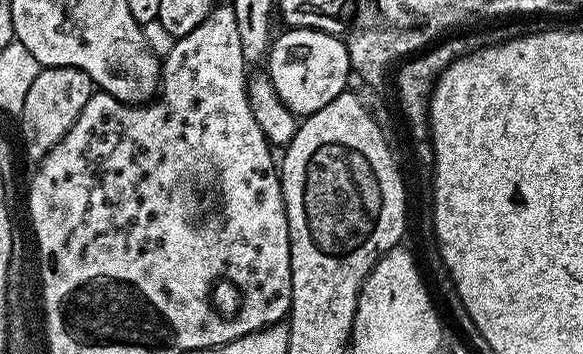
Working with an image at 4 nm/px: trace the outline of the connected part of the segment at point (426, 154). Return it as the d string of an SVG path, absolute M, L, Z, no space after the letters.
M496 25L488 31L474 31L456 37L449 36L443 38L438 43L441 43L440 45L435 44L427 48L423 53L405 60L396 69L398 70L397 73L395 70L394 79L396 75L396 93L398 95L400 109L414 141L414 147L416 149L414 155L417 161L424 166L424 169L430 169L434 161L433 143L429 133L428 101L432 95L432 86L437 76L445 71L456 59L460 59L464 55L469 55L469 53L477 51L480 48L488 47L490 44L504 43L519 33L519 27L514 25Z

